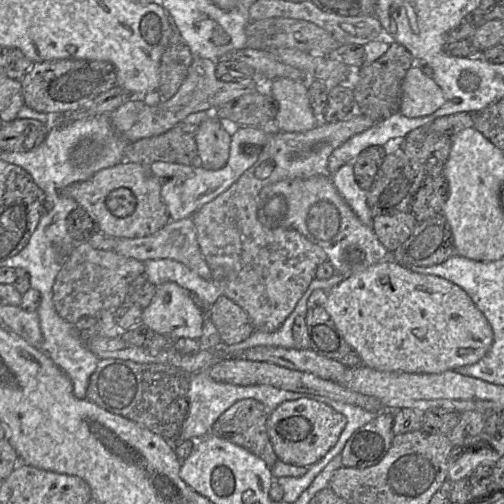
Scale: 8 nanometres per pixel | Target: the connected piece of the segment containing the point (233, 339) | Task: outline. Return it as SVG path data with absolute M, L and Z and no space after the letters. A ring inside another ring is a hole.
M226 295L220 296L209 307L208 317L217 328L222 344L240 343L255 331L247 312Z

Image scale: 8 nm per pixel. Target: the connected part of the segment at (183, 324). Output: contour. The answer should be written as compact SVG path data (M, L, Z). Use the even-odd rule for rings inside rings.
M175 282L156 287L152 302L143 309L142 323L175 340L199 340L206 317L194 296Z

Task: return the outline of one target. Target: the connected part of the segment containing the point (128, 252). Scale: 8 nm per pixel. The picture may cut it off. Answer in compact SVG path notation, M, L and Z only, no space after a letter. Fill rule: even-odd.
M187 217L181 220L170 220L159 231L146 237L117 239L114 251L124 257L134 258L140 261L172 259L183 263L202 278L206 280L212 279L212 271L202 255L197 240L196 227L192 217Z

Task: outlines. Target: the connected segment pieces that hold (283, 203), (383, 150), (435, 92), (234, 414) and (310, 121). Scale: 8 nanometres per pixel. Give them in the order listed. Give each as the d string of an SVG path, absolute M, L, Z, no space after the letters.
M313 176L283 180L264 187L258 195L258 219L268 228L294 229L327 254L335 274L345 277L361 272L369 266L389 259L391 254L379 241L373 228L363 224L337 191L331 177Z
M387 144L371 146L359 153L353 164L353 172L358 186L368 191L386 154L390 151Z
M410 67L402 83L400 112L408 118L433 114L447 101L442 89L421 69Z
M242 399L219 416L209 434L249 450L272 468L278 458L268 435L268 418L260 401Z
M287 78L269 82L269 94L278 105L274 119L275 127L281 132L304 132L319 125L309 98L307 83Z

